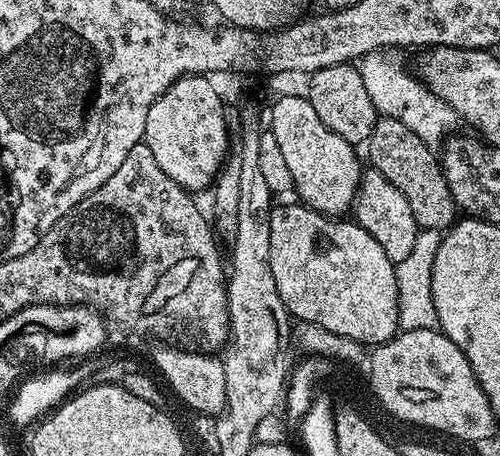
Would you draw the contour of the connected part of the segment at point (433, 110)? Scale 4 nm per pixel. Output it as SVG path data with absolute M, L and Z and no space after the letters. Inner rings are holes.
M384 55L364 57L357 66L359 75L368 89L369 100L372 100L376 113L380 117L397 119L401 124L421 136L427 145L438 145L458 125L459 119L449 104L420 82L412 73L405 74L399 67L393 67Z

